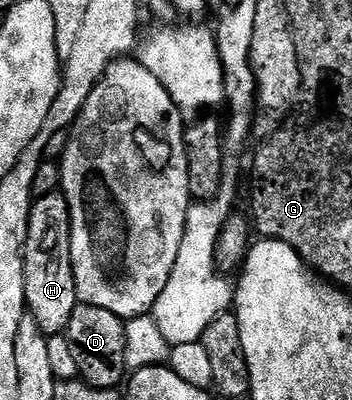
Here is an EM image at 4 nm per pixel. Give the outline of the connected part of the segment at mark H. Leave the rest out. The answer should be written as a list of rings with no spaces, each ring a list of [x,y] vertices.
[[[60,192],[40,195],[31,208],[25,245],[25,304],[28,313],[47,336],[65,334],[78,303],[71,260],[69,205]]]

